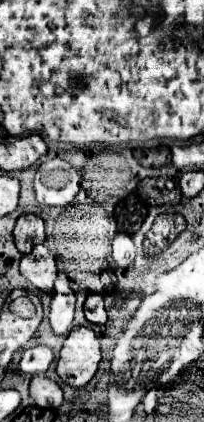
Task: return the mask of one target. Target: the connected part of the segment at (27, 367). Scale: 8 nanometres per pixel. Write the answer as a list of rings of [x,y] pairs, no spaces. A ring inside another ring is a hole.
[[[38,345],[38,347],[30,347],[22,353],[22,359],[20,359],[20,371],[24,373],[30,373],[30,375],[38,375],[38,373],[44,373],[50,363],[54,361],[54,353],[52,349],[44,347],[44,345]]]

